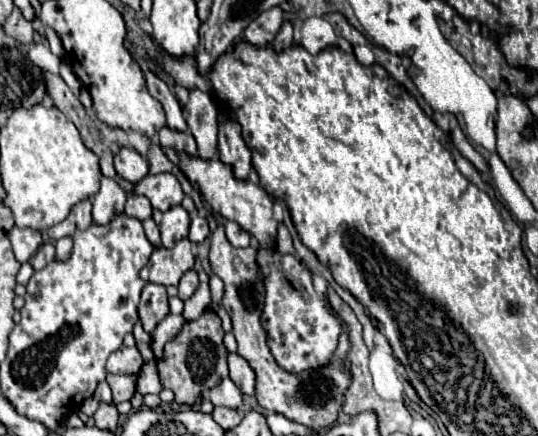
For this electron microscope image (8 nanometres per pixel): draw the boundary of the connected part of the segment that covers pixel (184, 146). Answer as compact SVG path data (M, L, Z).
M165 126L159 130L159 144L163 150L177 150L177 152L185 152L187 156L197 156L197 144L189 130L175 132Z

